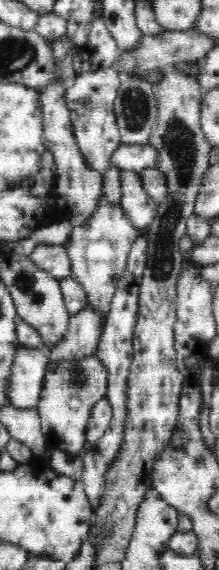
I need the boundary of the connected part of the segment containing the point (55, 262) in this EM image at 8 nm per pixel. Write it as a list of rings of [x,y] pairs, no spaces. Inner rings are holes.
[[[56,245],[56,247],[38,247],[30,255],[40,267],[50,272],[56,279],[72,279],[72,260],[66,246]]]

